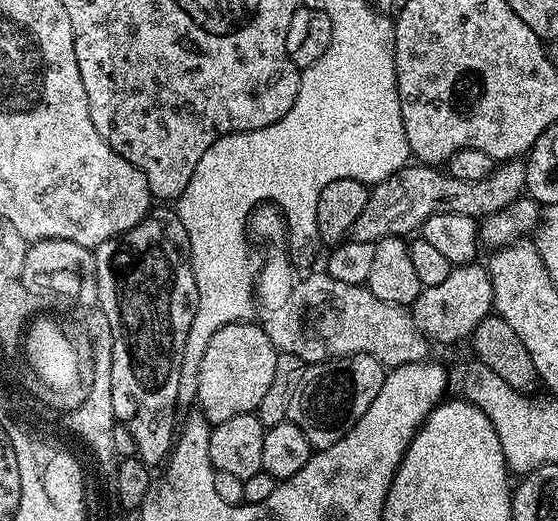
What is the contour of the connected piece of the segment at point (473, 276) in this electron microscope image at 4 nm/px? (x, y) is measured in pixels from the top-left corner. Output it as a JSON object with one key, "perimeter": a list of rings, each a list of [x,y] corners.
{"perimeter":[[[478,265],[455,266],[439,286],[427,286],[418,293],[418,299],[412,304],[414,323],[431,343],[465,343],[480,320],[484,320],[494,310],[490,271],[485,265]]]}

